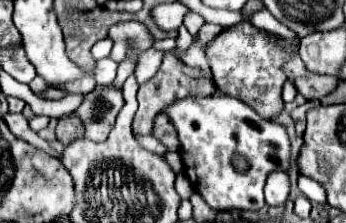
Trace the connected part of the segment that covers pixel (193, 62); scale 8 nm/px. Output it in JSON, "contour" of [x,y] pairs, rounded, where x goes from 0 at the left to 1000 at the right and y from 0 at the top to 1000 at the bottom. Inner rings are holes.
{"contour":[[[561,175],[561,193],[555,193],[555,211],[538,229],[538,238],[514,238],[514,229],[497,229],[509,256],[520,256],[538,291],[549,291],[549,300],[566,300],[566,309],[578,309],[601,354],[613,345],[613,327],[607,327],[607,300],[601,300],[601,265],[595,265],[595,247],[590,247],[590,220],[584,220],[584,193],[572,184],[572,175]]]}

